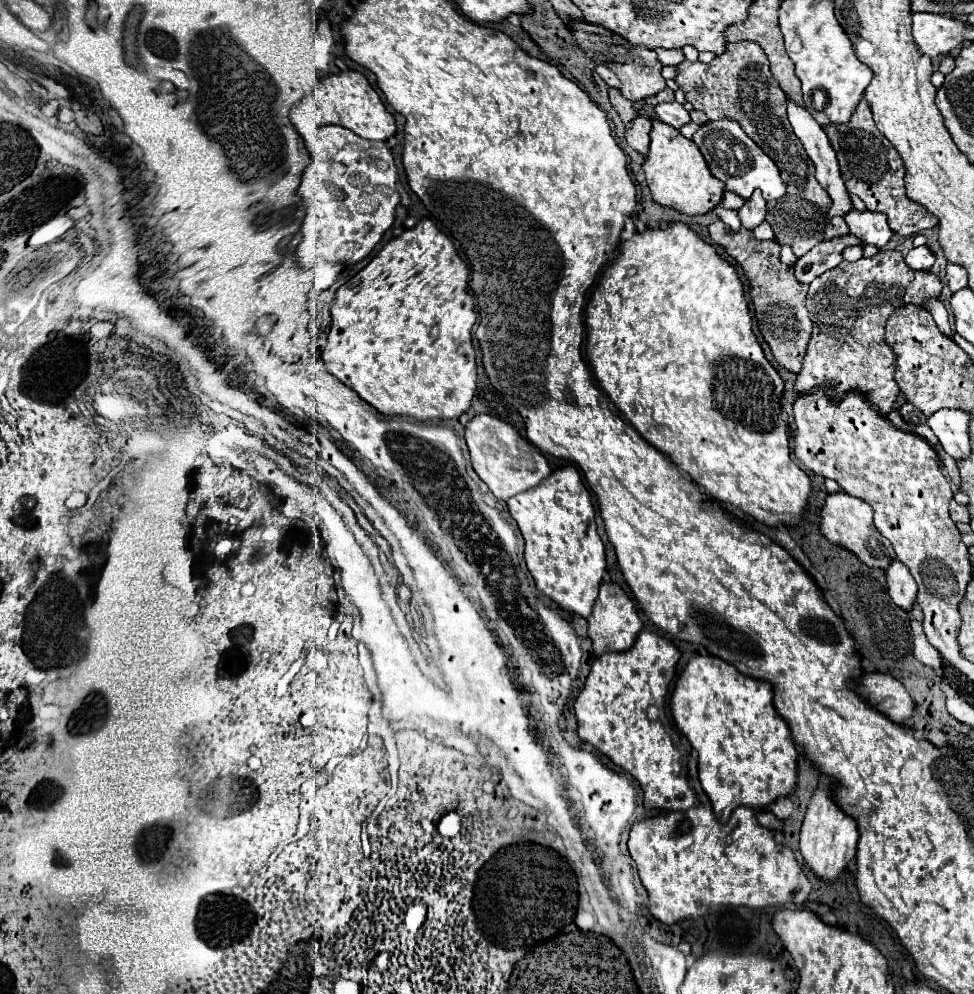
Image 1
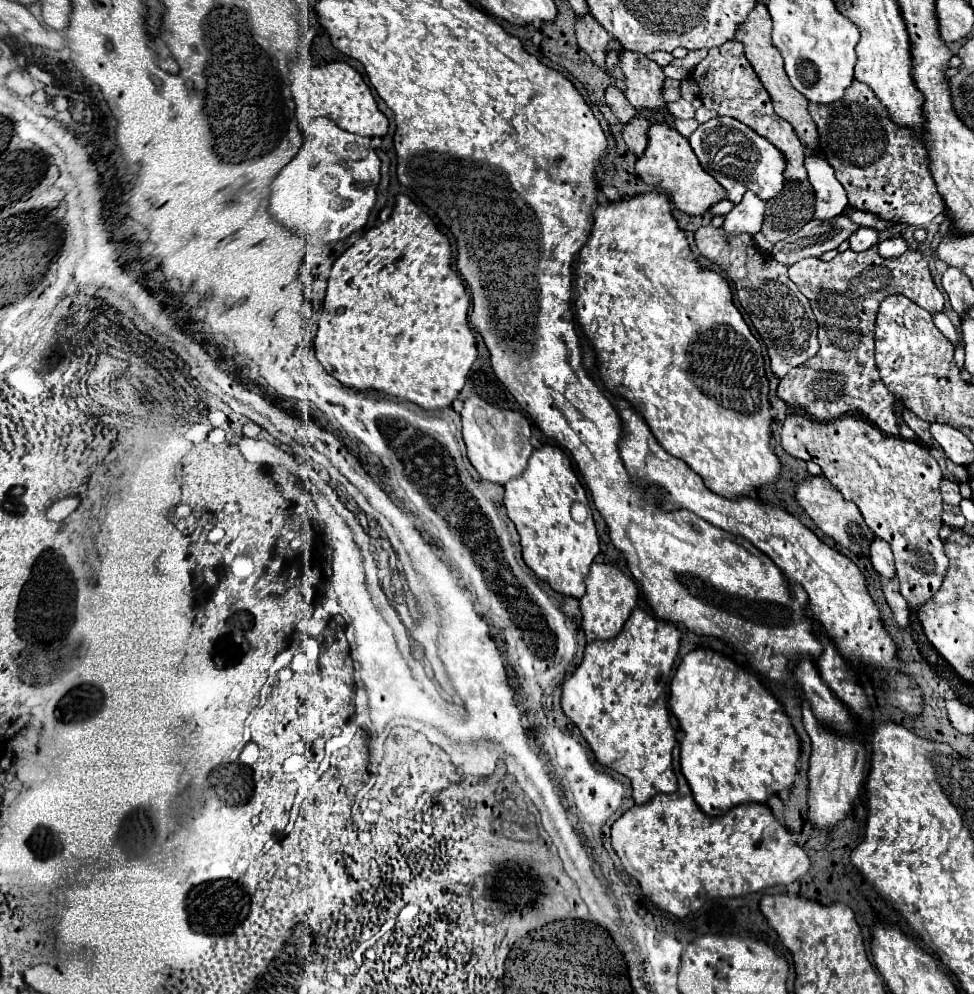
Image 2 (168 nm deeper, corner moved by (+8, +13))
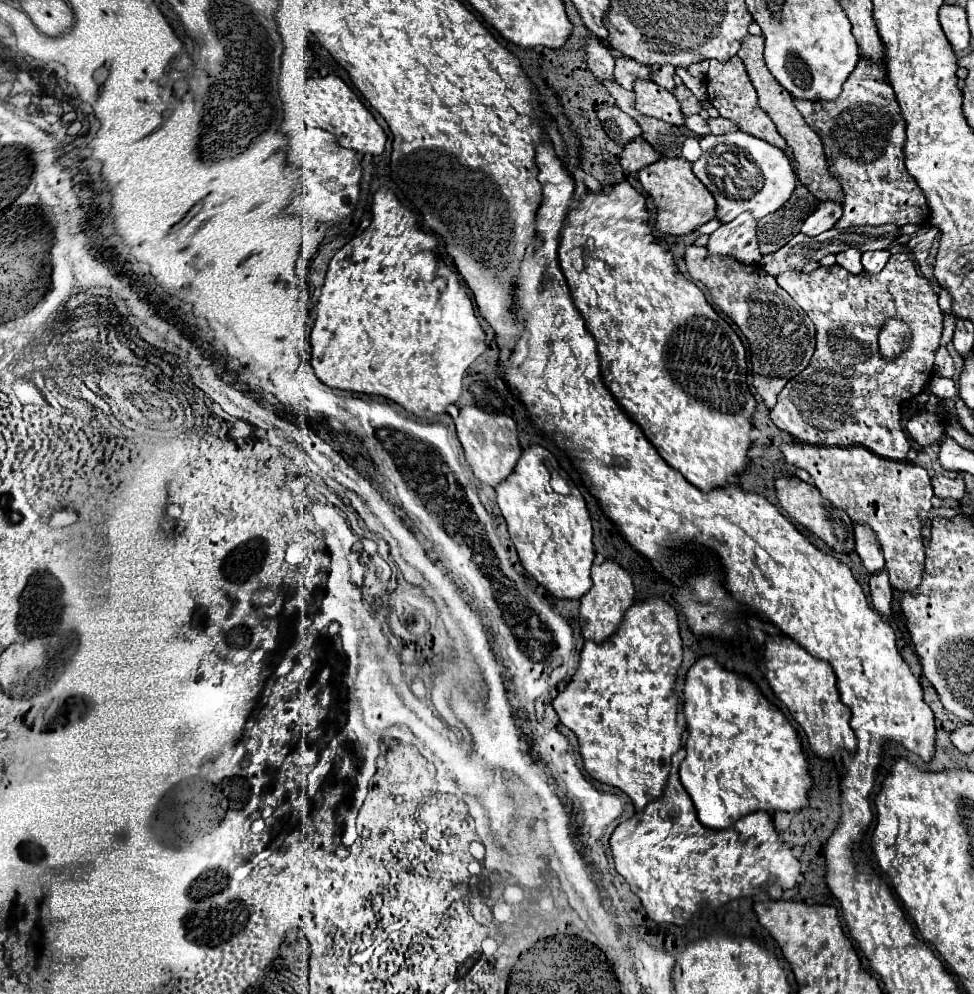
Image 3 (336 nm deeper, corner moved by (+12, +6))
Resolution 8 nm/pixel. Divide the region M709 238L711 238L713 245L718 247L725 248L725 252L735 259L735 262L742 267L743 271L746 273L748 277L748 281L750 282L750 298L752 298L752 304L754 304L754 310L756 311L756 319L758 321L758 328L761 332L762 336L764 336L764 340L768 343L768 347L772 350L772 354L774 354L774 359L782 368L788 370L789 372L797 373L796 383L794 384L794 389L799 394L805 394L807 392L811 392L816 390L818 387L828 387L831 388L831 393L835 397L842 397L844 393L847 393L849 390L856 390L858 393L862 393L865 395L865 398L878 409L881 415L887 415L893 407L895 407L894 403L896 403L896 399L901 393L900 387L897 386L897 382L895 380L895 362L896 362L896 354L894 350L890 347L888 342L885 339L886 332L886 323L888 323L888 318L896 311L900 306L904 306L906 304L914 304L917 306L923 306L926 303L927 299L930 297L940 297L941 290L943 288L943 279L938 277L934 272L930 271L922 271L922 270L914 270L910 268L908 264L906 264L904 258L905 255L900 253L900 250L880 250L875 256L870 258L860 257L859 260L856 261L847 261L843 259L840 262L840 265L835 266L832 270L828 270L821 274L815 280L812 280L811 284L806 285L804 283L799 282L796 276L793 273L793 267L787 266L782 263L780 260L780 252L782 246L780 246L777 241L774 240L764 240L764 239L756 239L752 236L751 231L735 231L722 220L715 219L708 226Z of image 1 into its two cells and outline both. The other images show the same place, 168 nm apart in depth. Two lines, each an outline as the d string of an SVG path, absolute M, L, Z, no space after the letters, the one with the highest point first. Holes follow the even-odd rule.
M719 219L710 223L708 232L713 245L725 248L725 252L734 258L746 273L758 328L772 350L774 359L785 370L799 373L812 333L812 321L805 304L809 285L799 282L793 273L793 267L782 263L782 246L777 241L756 239L751 231L732 230Z
M880 250L870 258L860 257L856 261L843 259L840 265L812 280L805 301L812 321L812 333L794 384L797 393L805 394L818 387L828 387L833 396L842 397L849 390L856 390L864 394L881 415L893 410L901 391L895 380L896 354L885 339L888 318L906 304L922 307L928 298L940 297L943 288L941 277L934 272L910 268L904 258L900 250Z

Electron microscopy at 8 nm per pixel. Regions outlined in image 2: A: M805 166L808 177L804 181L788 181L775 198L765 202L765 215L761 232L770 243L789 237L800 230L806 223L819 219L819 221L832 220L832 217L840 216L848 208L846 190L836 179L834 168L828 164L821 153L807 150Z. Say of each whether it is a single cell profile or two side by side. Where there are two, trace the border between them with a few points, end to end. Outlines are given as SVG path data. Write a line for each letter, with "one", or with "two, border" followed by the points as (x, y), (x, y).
A: two, border (808, 178), (814, 194), (813, 218)

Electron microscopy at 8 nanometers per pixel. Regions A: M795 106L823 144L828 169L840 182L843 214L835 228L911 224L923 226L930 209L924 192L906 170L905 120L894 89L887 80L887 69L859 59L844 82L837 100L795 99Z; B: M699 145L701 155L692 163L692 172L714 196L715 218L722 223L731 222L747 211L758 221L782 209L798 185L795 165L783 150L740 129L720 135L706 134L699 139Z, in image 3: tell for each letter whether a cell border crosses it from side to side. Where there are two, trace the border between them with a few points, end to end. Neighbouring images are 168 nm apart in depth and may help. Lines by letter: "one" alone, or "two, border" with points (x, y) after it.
A: one
B: one

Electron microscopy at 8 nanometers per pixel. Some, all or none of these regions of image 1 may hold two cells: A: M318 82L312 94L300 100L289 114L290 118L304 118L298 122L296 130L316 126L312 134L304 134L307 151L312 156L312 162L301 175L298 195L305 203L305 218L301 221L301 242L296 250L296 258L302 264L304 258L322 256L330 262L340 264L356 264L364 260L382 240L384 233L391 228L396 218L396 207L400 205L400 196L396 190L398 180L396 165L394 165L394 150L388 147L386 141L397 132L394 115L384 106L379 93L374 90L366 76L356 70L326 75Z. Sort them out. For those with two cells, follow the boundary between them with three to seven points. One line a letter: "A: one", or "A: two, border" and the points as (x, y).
A: two, border (316, 128), (319, 125), (331, 123), (350, 129), (366, 139), (385, 141)

